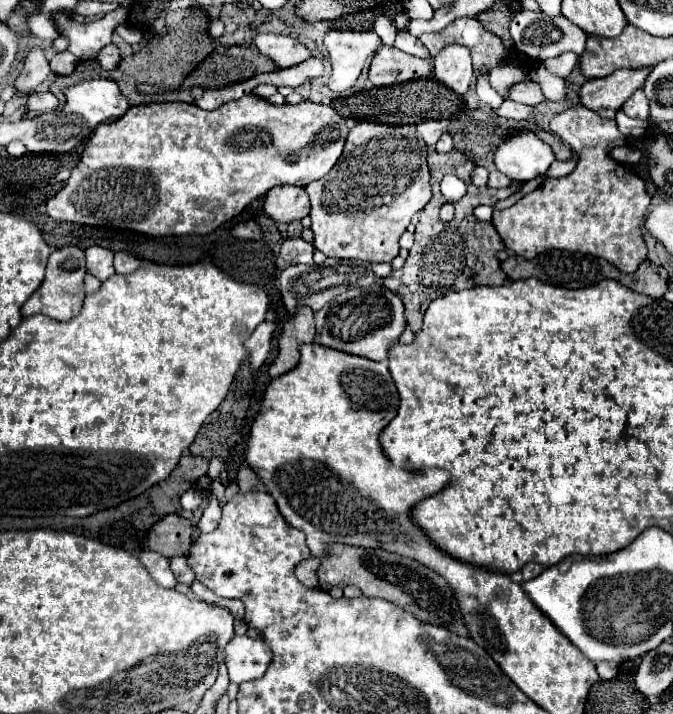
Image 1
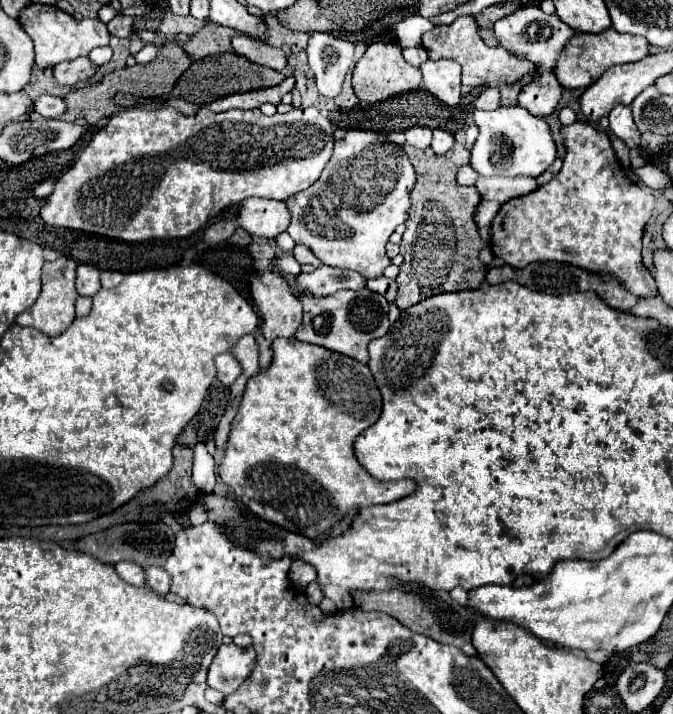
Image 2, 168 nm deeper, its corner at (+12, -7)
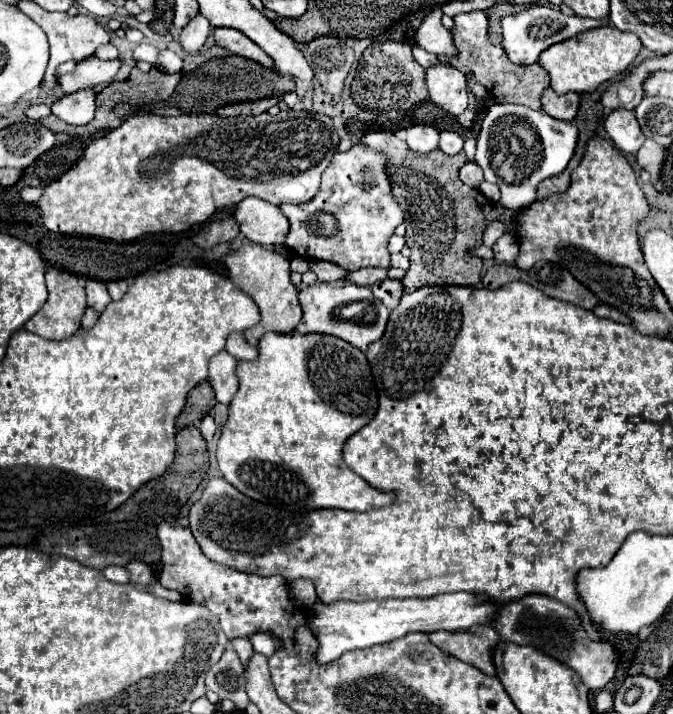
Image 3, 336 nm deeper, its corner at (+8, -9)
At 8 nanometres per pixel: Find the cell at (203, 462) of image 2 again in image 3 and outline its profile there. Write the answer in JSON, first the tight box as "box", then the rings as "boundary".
{"box":[198,415,216,443],"boundary":[[[206,415],[198,427],[198,431],[202,433],[202,437],[206,439],[206,443],[210,443],[214,439],[214,433],[216,433],[216,425],[214,425],[214,419],[210,415]]]}

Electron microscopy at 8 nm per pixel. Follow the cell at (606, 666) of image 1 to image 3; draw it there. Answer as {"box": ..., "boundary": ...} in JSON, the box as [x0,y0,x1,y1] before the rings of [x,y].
{"box":[494,593,616,691],"boundary":[[[540,593],[524,595],[512,603],[500,607],[500,615],[494,621],[496,629],[500,631],[502,639],[518,643],[518,645],[532,645],[542,653],[566,663],[570,669],[580,673],[584,685],[592,691],[604,689],[616,673],[616,651],[610,643],[594,643],[586,637],[580,617],[568,605],[550,599]]]}

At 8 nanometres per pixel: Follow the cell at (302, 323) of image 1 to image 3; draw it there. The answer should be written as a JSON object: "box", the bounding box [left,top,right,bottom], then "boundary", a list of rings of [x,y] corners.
{"box":[224,245,302,347],"boundary":[[[242,245],[240,249],[236,249],[234,253],[224,257],[224,263],[230,271],[230,279],[232,283],[244,291],[246,295],[252,297],[252,301],[258,305],[262,321],[244,331],[246,339],[250,345],[258,347],[258,341],[262,335],[266,335],[268,331],[276,331],[276,333],[292,333],[296,329],[296,325],[302,321],[302,307],[298,303],[298,291],[290,281],[290,261],[274,251],[268,251],[262,245]]]}

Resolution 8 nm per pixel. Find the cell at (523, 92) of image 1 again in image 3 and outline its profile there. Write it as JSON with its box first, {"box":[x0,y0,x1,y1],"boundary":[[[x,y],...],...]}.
{"box":[540,87,578,121],"boundary":[[[546,87],[540,95],[542,109],[560,121],[572,121],[576,111],[578,111],[578,93],[566,93],[566,95],[556,95],[552,87]]]}

